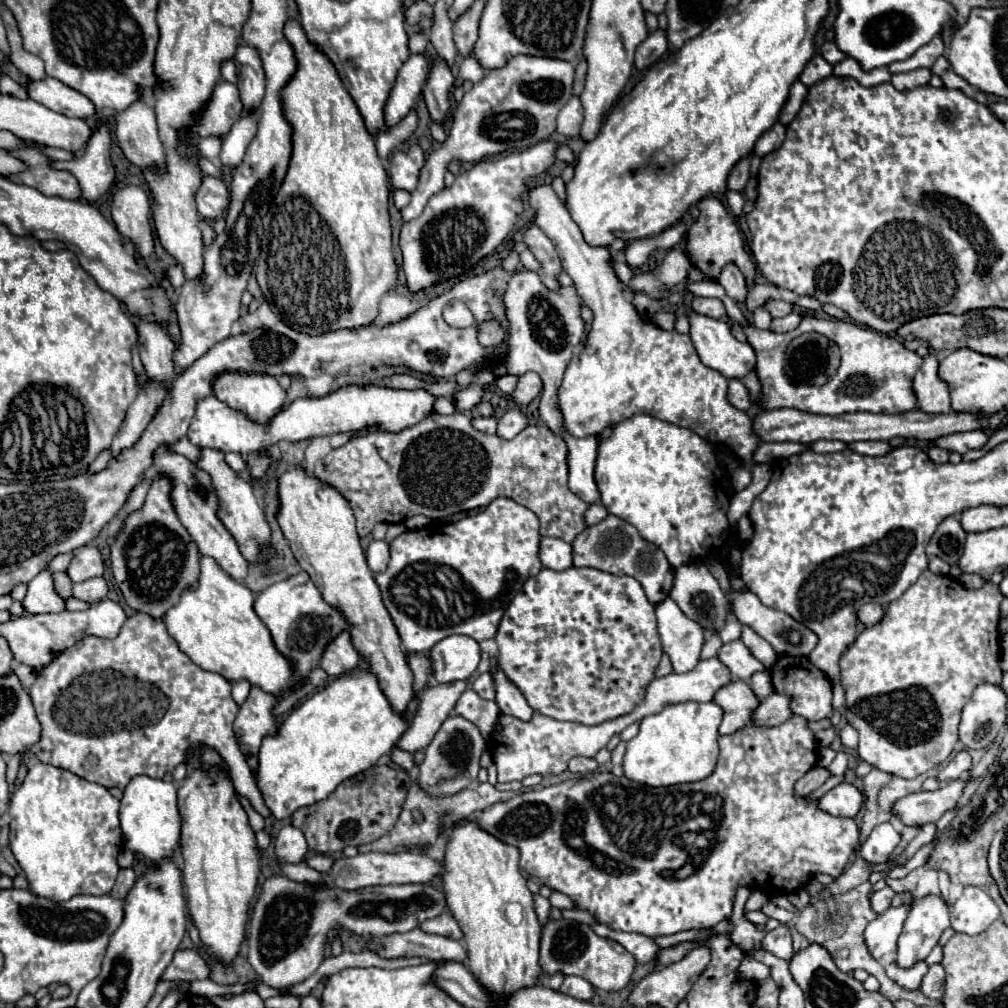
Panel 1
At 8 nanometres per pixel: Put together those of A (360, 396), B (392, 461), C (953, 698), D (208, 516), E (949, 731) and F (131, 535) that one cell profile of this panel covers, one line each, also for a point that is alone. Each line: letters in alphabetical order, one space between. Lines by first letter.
A
B
C E
D
F

